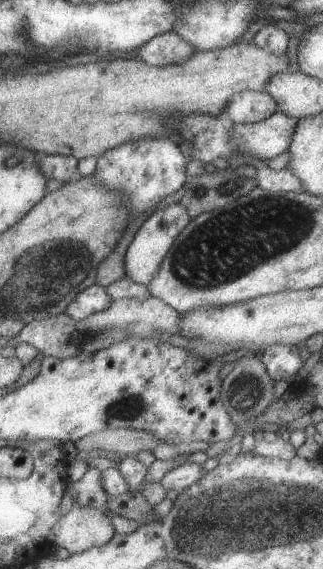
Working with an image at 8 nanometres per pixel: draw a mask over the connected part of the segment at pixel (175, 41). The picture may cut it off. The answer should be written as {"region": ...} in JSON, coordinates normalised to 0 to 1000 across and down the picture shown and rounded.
{"region":[[[536,54],[477,63],[424,88],[424,102],[449,109],[449,112],[474,116],[560,112],[598,93],[616,90],[579,77]]]}

